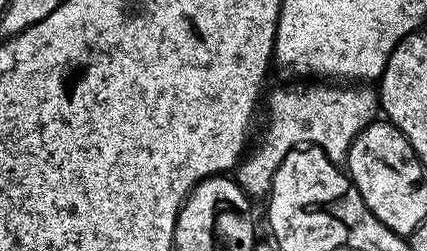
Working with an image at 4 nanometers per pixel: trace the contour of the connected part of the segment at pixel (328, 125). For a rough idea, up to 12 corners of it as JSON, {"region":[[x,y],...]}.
{"region":[[284,84],[266,98],[268,131],[234,171],[269,193],[296,139],[347,163],[378,114],[368,84]]}

